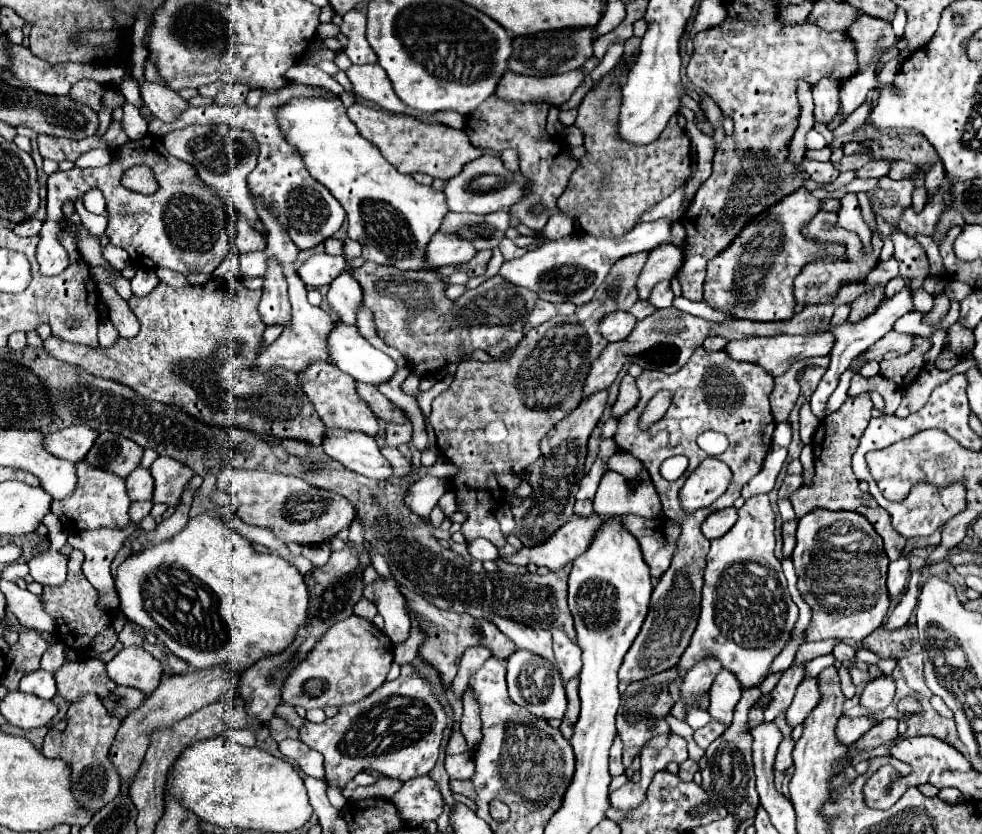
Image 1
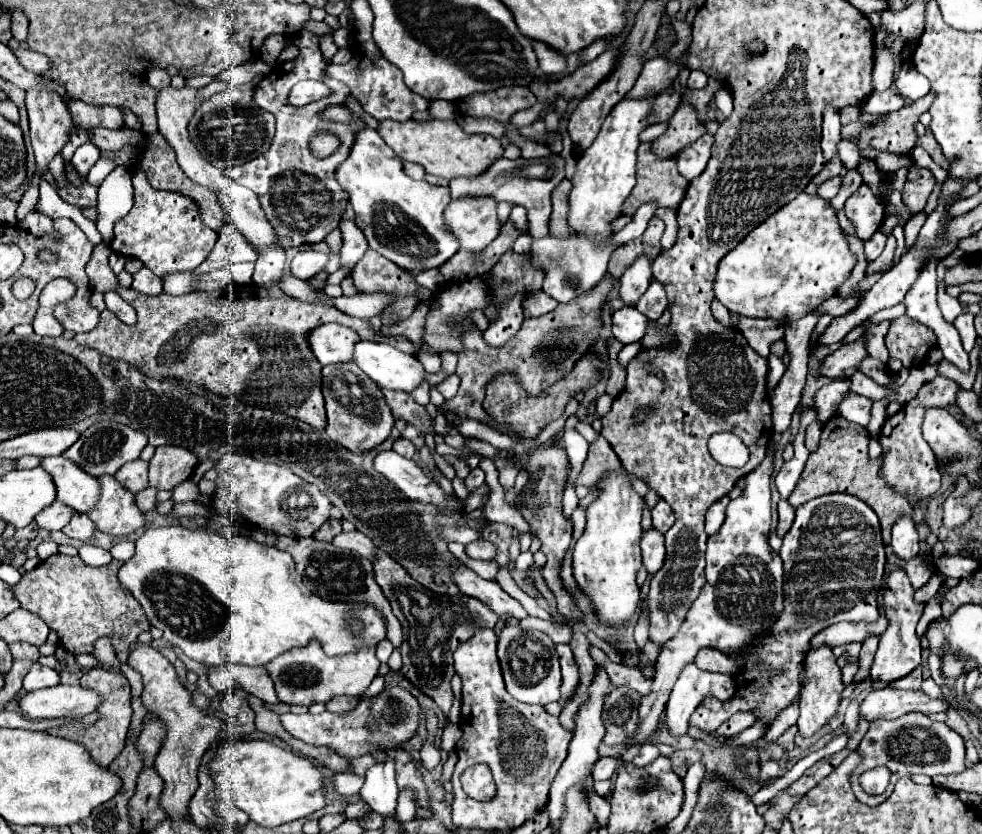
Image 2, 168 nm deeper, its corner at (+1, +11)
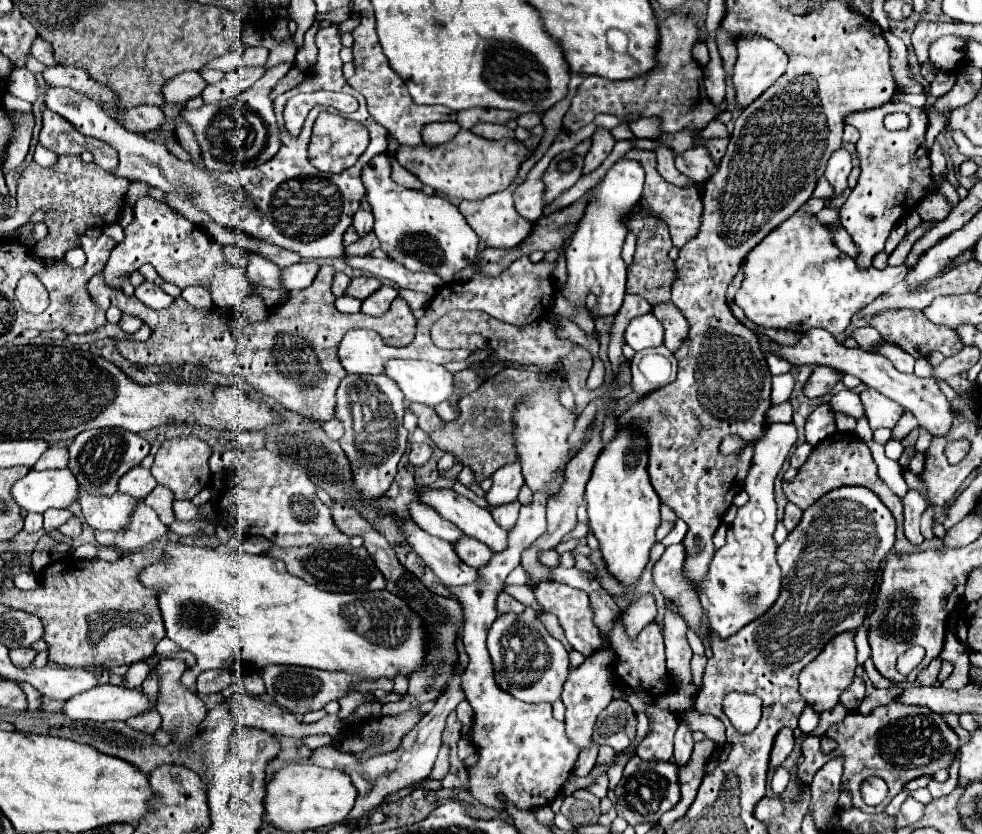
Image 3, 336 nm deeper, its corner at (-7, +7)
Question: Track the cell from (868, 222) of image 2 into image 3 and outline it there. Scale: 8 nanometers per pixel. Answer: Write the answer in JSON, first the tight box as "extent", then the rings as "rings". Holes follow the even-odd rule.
{"extent":[841,102,937,268],"rings":[[[889,102],[877,110],[867,110],[867,112],[857,112],[855,116],[847,116],[845,122],[855,126],[861,134],[857,142],[861,176],[841,208],[841,224],[847,228],[847,232],[851,234],[853,242],[859,248],[857,264],[861,268],[867,268],[871,266],[873,256],[883,250],[889,232],[907,214],[907,204],[911,210],[923,200],[923,196],[927,196],[937,186],[931,178],[931,160],[925,146],[927,112],[923,108],[913,108],[909,104]],[[893,112],[909,114],[909,128],[889,132],[883,126],[883,118]]]}

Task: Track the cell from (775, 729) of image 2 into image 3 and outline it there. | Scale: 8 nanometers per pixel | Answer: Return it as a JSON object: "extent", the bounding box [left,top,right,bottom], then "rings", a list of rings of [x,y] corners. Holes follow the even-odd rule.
{"extent":[771,730,793,768],"rings":[[[781,730],[777,736],[775,736],[775,744],[773,744],[773,750],[771,750],[771,764],[773,768],[777,768],[793,750],[793,730]]]}

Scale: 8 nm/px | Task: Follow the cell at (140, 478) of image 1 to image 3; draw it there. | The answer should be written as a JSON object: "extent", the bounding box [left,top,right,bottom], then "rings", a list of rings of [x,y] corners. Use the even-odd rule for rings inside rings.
{"extent":[119,466,157,498],"rings":[[[143,466],[131,468],[121,480],[119,480],[119,492],[129,494],[133,498],[145,498],[153,488],[157,486],[151,472]]]}

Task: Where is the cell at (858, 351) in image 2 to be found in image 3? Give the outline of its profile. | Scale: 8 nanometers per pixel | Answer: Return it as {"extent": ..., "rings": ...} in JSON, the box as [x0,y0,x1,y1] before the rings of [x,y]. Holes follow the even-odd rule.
{"extent":[805,366,843,398],"rings":[[[815,366],[809,382],[805,384],[805,396],[809,398],[819,398],[825,396],[827,392],[833,390],[833,386],[837,382],[841,382],[843,372],[835,370],[835,368],[827,368],[827,366]]]}

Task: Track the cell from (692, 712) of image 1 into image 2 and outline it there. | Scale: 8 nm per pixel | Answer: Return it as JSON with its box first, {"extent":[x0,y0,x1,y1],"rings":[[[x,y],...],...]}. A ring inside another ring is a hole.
{"extent":[667,664,735,738],"rings":[[[687,664],[681,672],[671,698],[667,702],[667,726],[671,736],[679,738],[687,734],[689,716],[697,708],[699,700],[707,696],[715,696],[719,700],[727,700],[735,694],[735,680],[727,674],[713,674],[699,670],[695,664]]]}

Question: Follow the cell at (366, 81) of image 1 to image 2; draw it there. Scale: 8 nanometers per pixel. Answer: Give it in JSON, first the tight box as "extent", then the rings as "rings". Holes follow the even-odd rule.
{"extent":[429,100,455,120],"rings":[[[433,100],[429,112],[437,120],[453,120],[455,118],[455,106],[451,102],[445,102],[445,100]]]}

